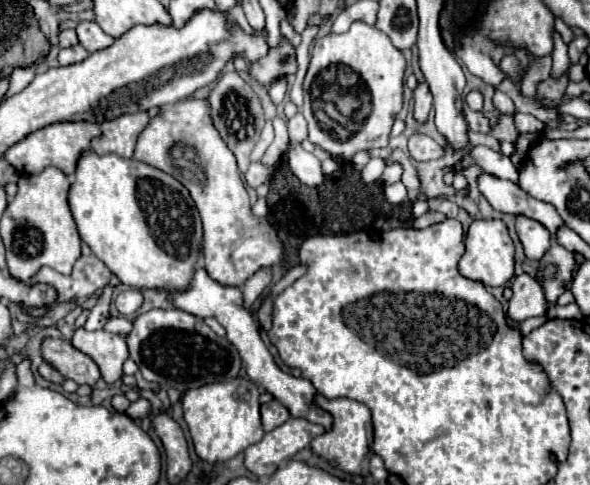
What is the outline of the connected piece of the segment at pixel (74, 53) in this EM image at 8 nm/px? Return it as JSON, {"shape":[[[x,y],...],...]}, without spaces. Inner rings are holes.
{"shape":[[[75,45],[75,47],[69,47],[69,49],[61,49],[59,51],[59,63],[61,65],[73,65],[73,63],[79,63],[83,59],[87,59],[87,51],[81,47],[81,45]]]}

